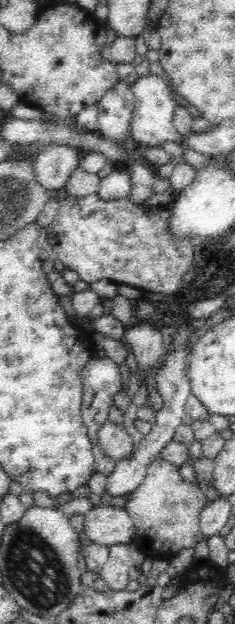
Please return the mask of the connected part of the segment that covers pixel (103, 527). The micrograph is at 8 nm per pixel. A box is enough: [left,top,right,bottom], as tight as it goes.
[82,501,136,547]

